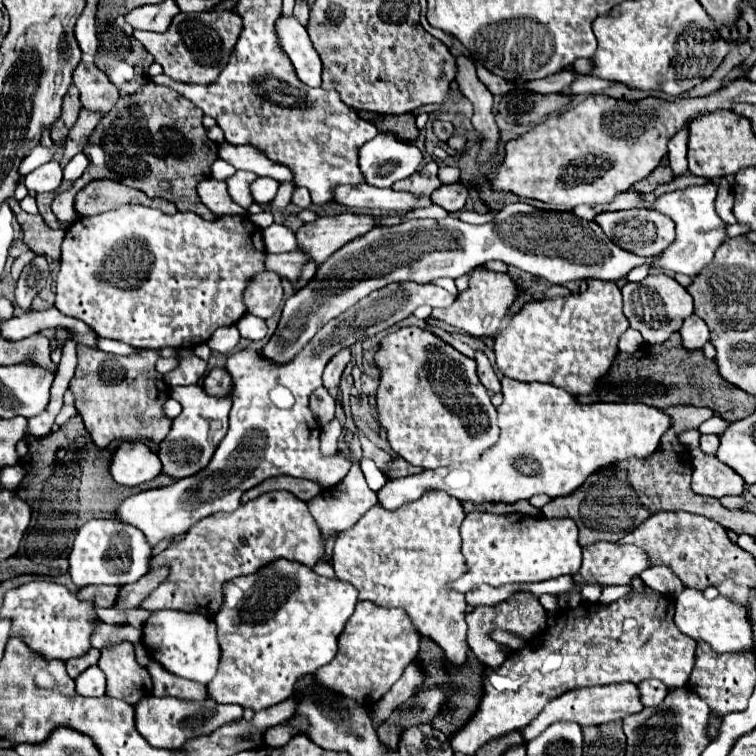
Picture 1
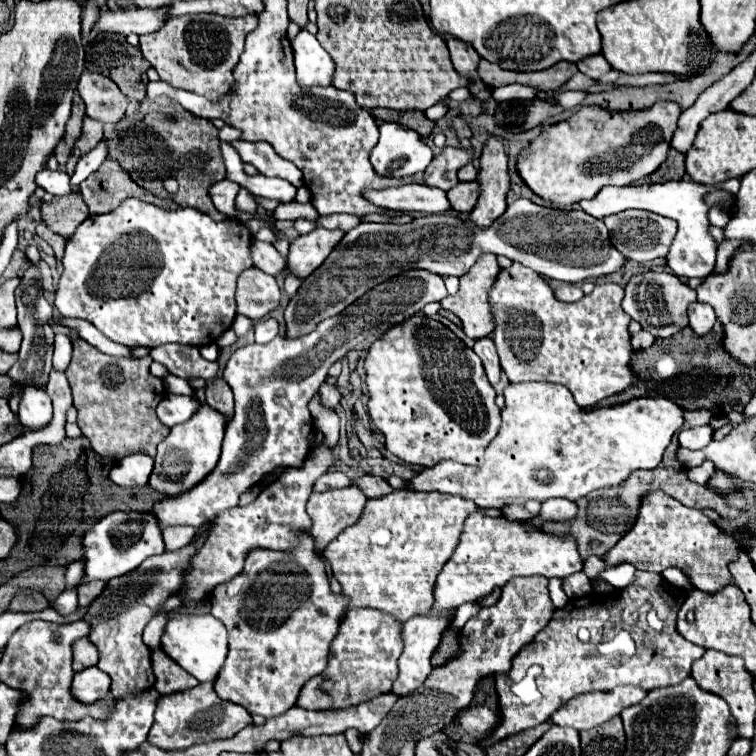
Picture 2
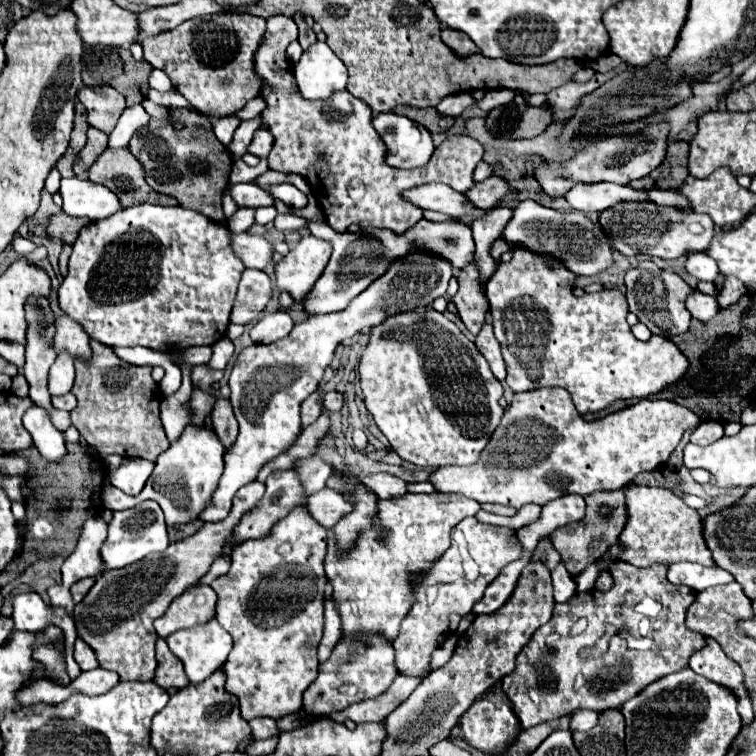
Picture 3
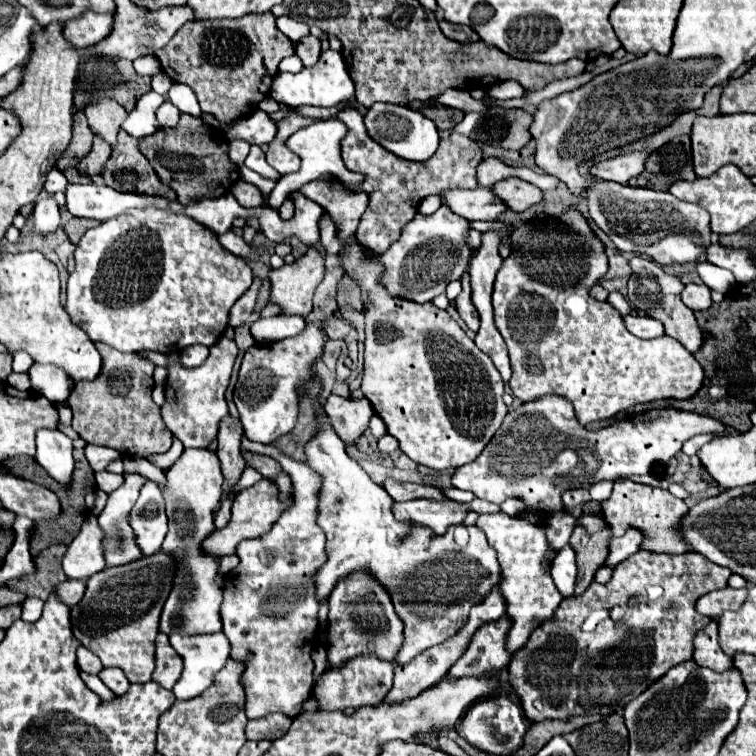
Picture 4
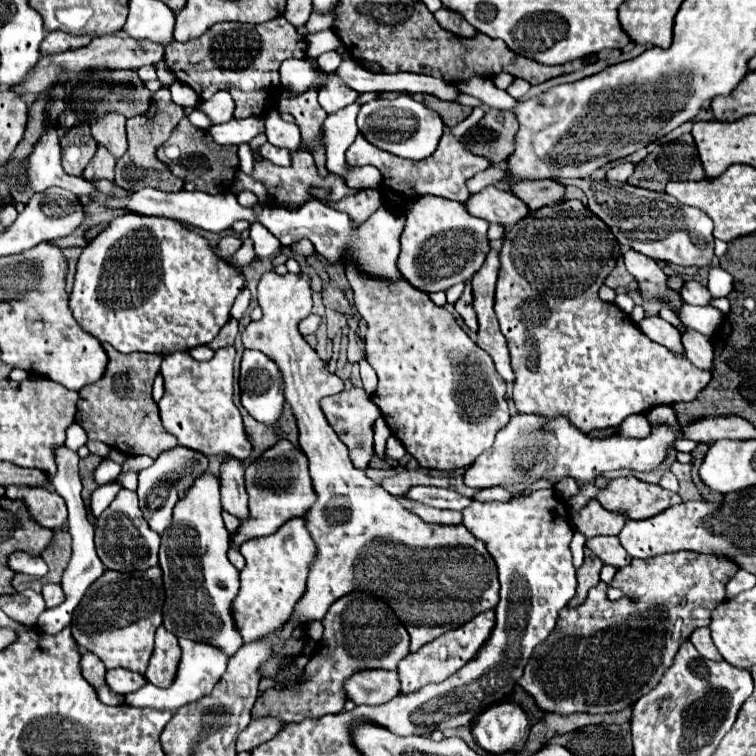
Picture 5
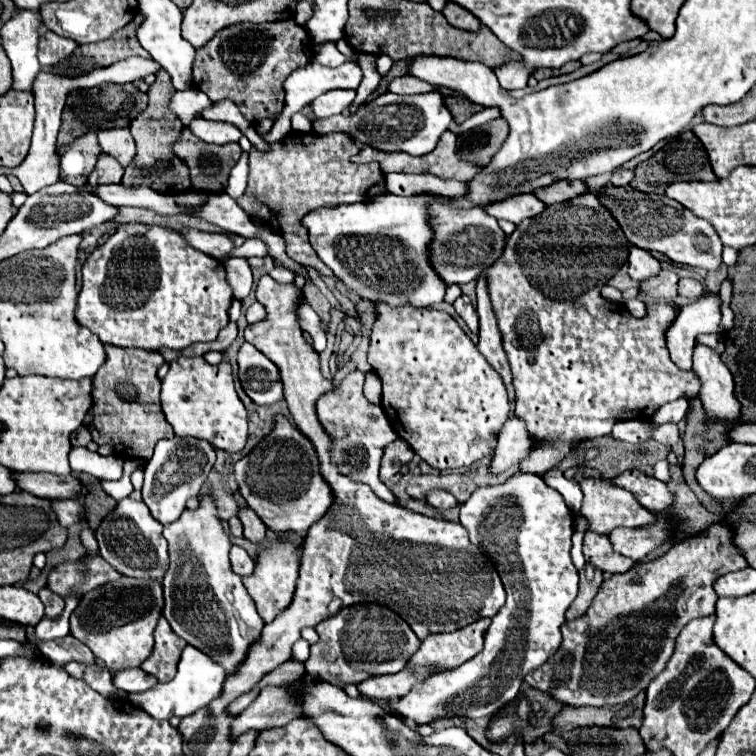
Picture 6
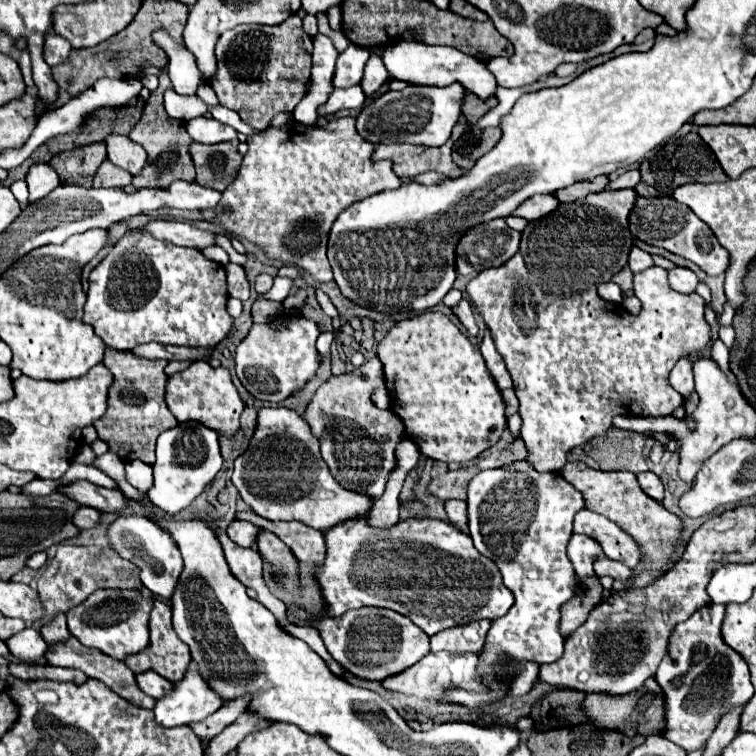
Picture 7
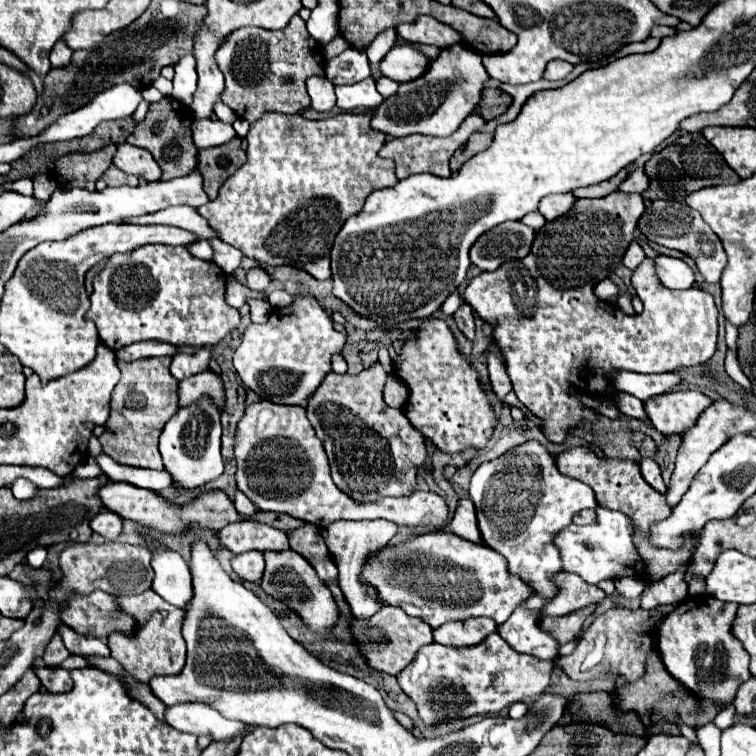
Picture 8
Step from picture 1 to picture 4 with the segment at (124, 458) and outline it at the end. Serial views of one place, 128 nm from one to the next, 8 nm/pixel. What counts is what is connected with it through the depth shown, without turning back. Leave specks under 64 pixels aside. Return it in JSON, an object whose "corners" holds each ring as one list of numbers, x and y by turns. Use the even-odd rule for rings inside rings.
{"corners":[[124,472,124,484,108,496,108,502,98,516,98,524,106,534,104,538,106,566,128,564,132,560,142,558,142,552,134,542,134,532,128,524,128,512,132,504,138,500,138,492,146,482,148,478,140,474]]}

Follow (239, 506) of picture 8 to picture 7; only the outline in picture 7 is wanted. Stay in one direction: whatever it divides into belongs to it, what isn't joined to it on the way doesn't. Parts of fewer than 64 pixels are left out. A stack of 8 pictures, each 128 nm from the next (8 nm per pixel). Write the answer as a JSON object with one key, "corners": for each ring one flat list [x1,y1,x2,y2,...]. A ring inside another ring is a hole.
{"corners":[[253,511,236,513,236,519,252,522,258,528,274,532,298,560,304,560,308,564,320,564,324,560,324,536,320,530,308,528,300,522,272,522,266,518,260,518]]}

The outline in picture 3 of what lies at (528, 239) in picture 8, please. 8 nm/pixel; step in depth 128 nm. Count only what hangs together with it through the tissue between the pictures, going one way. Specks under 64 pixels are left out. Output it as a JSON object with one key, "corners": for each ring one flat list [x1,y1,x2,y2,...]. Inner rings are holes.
{"corners":[[412,252,406,258,396,260,384,276,370,284,360,296,356,296,348,308,334,314,310,316,302,324,294,326,284,340,272,344,252,344,244,348,230,372,228,386,232,390,230,402,238,418,238,438,224,454,224,472,216,494,208,502,208,508,200,514,202,522,220,522,226,518,232,506,236,490,256,480,256,474,278,454,286,452,300,436,300,404,318,388,324,378,324,370,334,358,334,350,344,340,368,332,384,322,384,318,410,312,422,306,430,306,432,300,444,296,448,280,452,278,452,266,428,256,424,252]]}

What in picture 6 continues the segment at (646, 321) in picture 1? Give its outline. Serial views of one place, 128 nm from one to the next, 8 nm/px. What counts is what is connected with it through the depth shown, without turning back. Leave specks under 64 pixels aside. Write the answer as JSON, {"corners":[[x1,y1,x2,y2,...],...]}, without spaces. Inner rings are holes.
{"corners":[[630,246,628,266,630,266,630,276,638,282,648,280,660,272,660,262,650,252,644,252,634,246],[704,344,694,348,694,368,700,380,700,400,710,418,736,420,740,416,740,402,734,398,734,380,728,368,722,364,720,354]]}

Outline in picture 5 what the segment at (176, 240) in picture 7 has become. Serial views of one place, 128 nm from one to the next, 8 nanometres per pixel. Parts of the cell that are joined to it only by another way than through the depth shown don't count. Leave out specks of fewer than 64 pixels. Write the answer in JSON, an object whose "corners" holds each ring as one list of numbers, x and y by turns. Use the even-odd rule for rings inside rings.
{"corners":[[226,234,220,238,220,244,218,244,218,254,220,256,232,256,238,248,242,246,242,240,234,234]]}

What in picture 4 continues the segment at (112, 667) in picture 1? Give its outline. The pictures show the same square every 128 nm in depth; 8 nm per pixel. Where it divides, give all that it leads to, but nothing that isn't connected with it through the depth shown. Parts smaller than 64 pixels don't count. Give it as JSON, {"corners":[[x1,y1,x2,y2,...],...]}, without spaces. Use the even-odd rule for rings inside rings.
{"corners":[[262,478,258,484,254,484,252,488,246,488,242,492,236,494,234,504,232,504,232,520,226,524,226,528,212,532,212,536,208,536,208,540,204,540,204,552,208,552,208,556,226,556,226,554,234,554,236,546,246,540,246,538,258,538,264,532,268,532,268,528,272,528,272,524,278,520,278,516,292,504,290,502,280,502,278,498,278,488],[156,552,152,556,140,558,130,564,116,568,104,568,96,576,90,576,86,582,84,598,72,608,72,632,84,648,94,652,104,666,118,666,126,678,134,682,148,682,154,672,154,640,158,634,158,620,162,606,172,590,172,576,176,574,176,560,166,552]]}

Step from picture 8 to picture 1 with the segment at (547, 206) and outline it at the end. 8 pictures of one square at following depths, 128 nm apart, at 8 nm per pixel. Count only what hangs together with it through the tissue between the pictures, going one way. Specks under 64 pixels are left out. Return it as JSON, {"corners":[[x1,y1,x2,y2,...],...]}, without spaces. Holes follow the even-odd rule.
{"corners":[[368,184,336,186,332,202,346,208,372,208,382,212,402,212,410,208,432,206,430,198,418,198,408,192,394,192,392,188,376,188]]}

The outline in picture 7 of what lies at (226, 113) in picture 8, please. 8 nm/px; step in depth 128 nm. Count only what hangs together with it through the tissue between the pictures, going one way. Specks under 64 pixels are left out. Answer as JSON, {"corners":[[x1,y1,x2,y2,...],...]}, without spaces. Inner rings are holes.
{"corners":[[210,84,200,85,196,94,209,106,216,106,216,104,219,104,217,96]]}

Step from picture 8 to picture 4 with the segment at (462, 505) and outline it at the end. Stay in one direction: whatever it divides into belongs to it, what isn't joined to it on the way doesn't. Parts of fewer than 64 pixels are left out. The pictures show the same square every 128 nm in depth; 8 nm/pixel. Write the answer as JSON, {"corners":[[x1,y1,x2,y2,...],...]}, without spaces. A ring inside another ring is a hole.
{"corners":[[384,480,382,488,392,496,392,500,414,500,414,498,434,498,434,500,446,500,438,488,426,486,426,484,412,484,412,482,400,482,400,480],[480,498,472,500,472,502,470,502,470,506,472,506,472,510,474,510,474,512,478,512,478,514,502,512,502,508,500,508,500,506,496,506,496,504,492,504,492,502,486,502,486,500,480,500]]}

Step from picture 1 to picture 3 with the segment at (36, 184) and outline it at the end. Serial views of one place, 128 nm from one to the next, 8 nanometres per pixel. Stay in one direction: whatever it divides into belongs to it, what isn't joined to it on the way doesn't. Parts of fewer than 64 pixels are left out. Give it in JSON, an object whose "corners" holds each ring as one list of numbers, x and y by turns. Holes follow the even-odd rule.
{"corners":[[76,176,62,178,60,196,64,200,64,210,70,216,86,216,90,220,102,220,122,206,118,198,104,186,90,180,80,180]]}

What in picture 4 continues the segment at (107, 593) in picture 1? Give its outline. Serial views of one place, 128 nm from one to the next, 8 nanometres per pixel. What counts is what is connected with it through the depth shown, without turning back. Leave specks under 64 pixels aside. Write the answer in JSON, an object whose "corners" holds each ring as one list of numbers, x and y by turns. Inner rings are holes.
{"corners":[[64,580,62,584,56,586,58,596,60,596,68,606,74,606,74,604,84,596,84,590,86,590,86,584,84,584,82,580]]}

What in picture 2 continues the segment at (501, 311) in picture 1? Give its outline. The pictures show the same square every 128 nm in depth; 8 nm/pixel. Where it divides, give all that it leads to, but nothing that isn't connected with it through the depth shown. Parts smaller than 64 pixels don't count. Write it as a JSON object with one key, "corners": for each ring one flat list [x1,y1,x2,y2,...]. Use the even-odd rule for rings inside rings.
{"corners":[[484,254,480,256,480,260,464,274,460,276,460,290,456,292,456,296,448,296,440,302,440,306,444,310,450,310,454,312,460,322,462,322,462,330,466,336,478,340,478,338,486,338,492,330,494,330,494,318,492,318,492,312,490,312,490,302,488,302,488,292,496,280,500,272,500,266,496,262,496,256,494,254]]}

